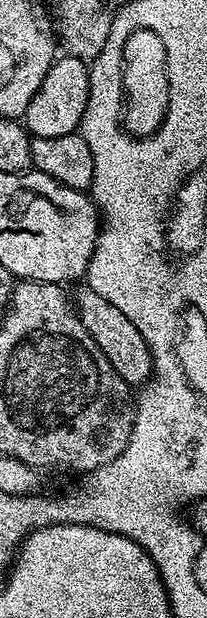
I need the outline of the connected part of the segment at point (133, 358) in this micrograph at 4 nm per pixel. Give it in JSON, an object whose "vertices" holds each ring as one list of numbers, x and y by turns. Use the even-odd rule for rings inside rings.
{"vertices":[[87,284,82,285,77,298,75,294,75,309,91,340,95,340,103,356,111,360,111,368,115,368,115,372,130,388,144,387,155,373,155,356,147,348,143,332,139,332,139,328,135,328,135,324,131,324,131,320,127,320,127,316,123,316,119,308,115,308,115,304,107,304,107,300,103,300,103,296,99,296,99,292,95,292]]}

